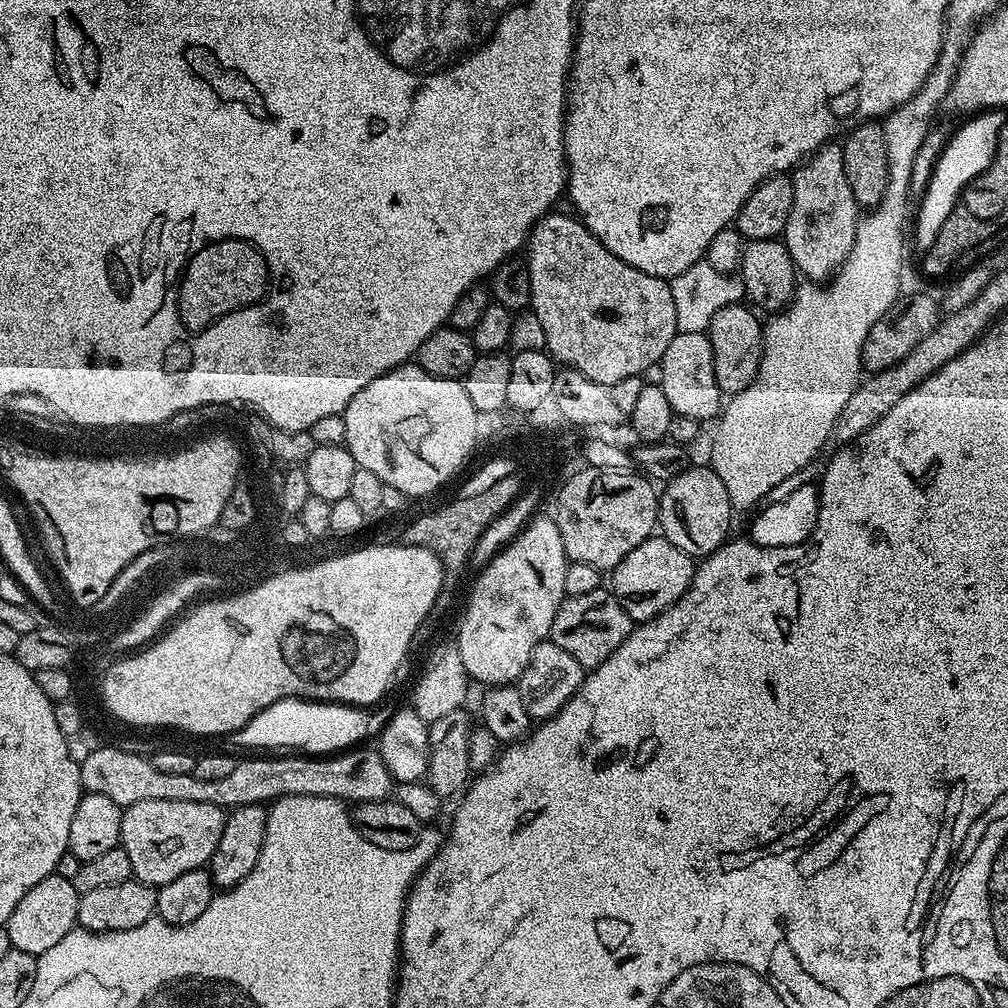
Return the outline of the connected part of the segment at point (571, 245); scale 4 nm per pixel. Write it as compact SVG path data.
M549 211L541 220L537 220L526 241L526 253L528 252L526 263L530 276L530 310L534 314L538 314L542 330L546 333L546 351L548 355L552 357L557 365L580 371L586 379L605 386L622 382L622 378L647 373L646 370L651 364L652 367L659 365L662 354L666 354L666 346L670 346L670 342L677 334L674 294L672 293L671 283L665 277L646 274L642 270L634 270L634 266L622 262L622 258L614 258L614 254L610 254L610 250L606 250L606 246L602 246L602 242L598 242L598 238L594 234L590 234L590 230L580 219L575 215L563 216L562 213L556 211Z

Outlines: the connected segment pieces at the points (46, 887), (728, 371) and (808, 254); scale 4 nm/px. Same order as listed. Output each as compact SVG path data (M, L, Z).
M55 874L42 878L38 886L30 886L26 894L22 894L22 902L14 906L14 914L10 914L7 922L8 933L12 947L26 950L26 954L39 958L58 946L66 934L70 934L77 927L76 915L81 893L74 890L72 881Z
M737 302L722 306L718 310L718 314L714 314L714 318L706 331L714 354L714 378L718 382L721 393L728 398L737 396L742 390L746 390L746 386L750 386L750 382L754 382L754 378L758 374L760 359L764 357L764 329L762 320L759 320L761 317L751 307L748 309L745 304Z
M836 142L824 144L791 173L791 178L794 186L794 202L790 210L790 218L782 233L782 239L788 248L790 258L796 263L797 273L801 277L808 276L804 278L809 281L824 282L835 276L844 264L845 258L854 246L856 226L862 215L862 209L854 198L854 190L850 190L850 178L846 178L843 147Z

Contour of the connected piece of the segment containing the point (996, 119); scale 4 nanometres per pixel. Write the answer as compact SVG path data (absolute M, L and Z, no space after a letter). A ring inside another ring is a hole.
M984 110L973 115L969 124L964 124L944 145L944 152L940 156L936 169L932 171L932 177L927 188L919 197L920 209L914 212L914 228L916 224L917 249L923 250L931 246L934 238L938 238L938 230L942 230L942 222L950 218L950 214L958 207L964 187L986 170L994 158L994 150L998 142L998 130L1006 122L1000 110Z

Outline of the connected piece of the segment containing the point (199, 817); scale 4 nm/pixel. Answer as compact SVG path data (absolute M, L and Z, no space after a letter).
M147 800L125 808L120 842L126 854L130 854L133 877L144 884L159 886L174 882L174 878L178 878L178 874L186 874L186 870L205 867L212 859L214 846L218 846L218 838L222 838L225 815L225 809L210 802Z

